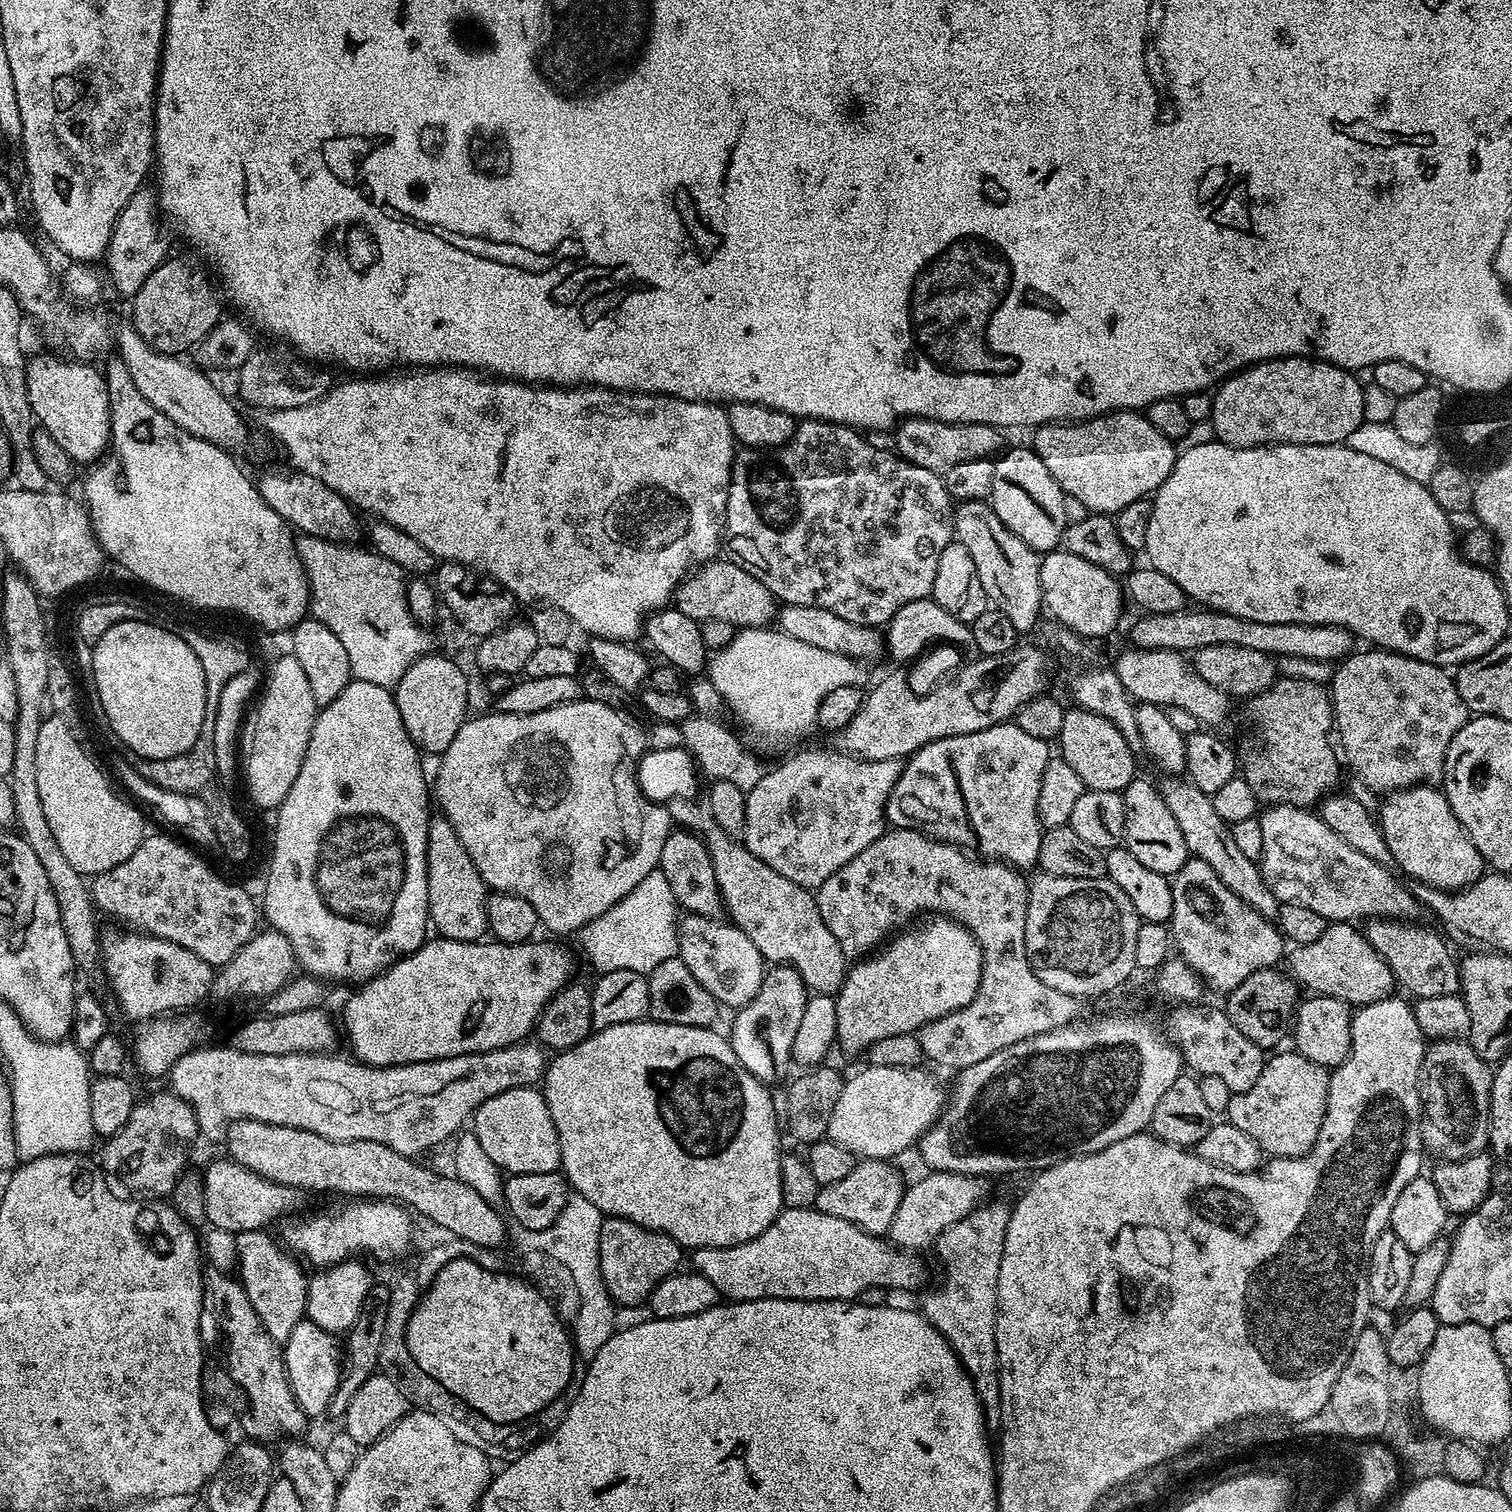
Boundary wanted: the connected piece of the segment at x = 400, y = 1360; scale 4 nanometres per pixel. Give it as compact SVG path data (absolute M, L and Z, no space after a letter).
M408 1272L391 1281L388 1291L387 1310L385 1310L382 1322L382 1345L378 1354L377 1367L379 1371L388 1376L398 1388L406 1394L409 1405L419 1411L433 1412L436 1415L452 1421L453 1427L468 1435L469 1441L476 1448L482 1450L491 1461L499 1463L511 1463L524 1454L522 1448L529 1451L526 1444L534 1444L539 1439L539 1431L516 1432L516 1428L504 1428L504 1423L494 1422L482 1414L478 1414L467 1404L460 1402L456 1396L450 1394L448 1390L436 1378L431 1378L430 1374L423 1370L418 1362L414 1362L413 1355L410 1354L409 1347L405 1342L405 1328L409 1322L409 1315L416 1308L416 1304L422 1295L422 1286L418 1282L415 1273Z

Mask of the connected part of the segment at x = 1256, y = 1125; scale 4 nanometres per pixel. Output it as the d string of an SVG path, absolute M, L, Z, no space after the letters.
M1277 1051L1277 1056L1269 1055L1262 1066L1262 1074L1258 1074L1258 1082L1250 1086L1250 1090L1238 1092L1230 1098L1230 1106L1226 1113L1227 1123L1238 1126L1245 1134L1250 1134L1254 1142L1258 1142L1261 1153L1269 1157L1304 1156L1312 1149L1314 1142L1320 1136L1322 1122L1328 1105L1329 1069L1318 1066L1318 1062L1310 1062L1301 1052Z

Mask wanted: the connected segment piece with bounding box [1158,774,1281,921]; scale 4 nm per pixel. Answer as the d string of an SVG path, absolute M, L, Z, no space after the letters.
M1176 774L1159 781L1158 787L1166 806L1170 806L1170 814L1174 814L1174 822L1178 822L1178 830L1182 830L1182 838L1186 838L1189 853L1195 859L1206 862L1206 866L1210 866L1210 870L1214 870L1214 874L1218 874L1218 878L1222 878L1225 886L1234 890L1234 894L1238 894L1238 898L1242 898L1246 906L1258 910L1258 914L1268 920L1275 921L1280 915L1280 901L1266 886L1257 861L1246 858L1246 854L1239 852L1230 825L1218 818L1214 810L1212 797L1198 790L1198 786L1194 786L1188 779Z

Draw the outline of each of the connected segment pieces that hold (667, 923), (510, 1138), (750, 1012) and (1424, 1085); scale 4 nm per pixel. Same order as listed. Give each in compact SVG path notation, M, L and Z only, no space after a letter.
M654 871L646 874L622 902L610 906L606 914L598 914L594 922L581 928L578 933L580 948L584 956L603 974L610 970L634 970L650 973L654 966L674 958L680 951L680 933L678 931L678 905L666 874Z
M539 1087L511 1088L502 1094L494 1094L494 1098L486 1098L476 1107L470 1120L470 1128L478 1142L482 1142L482 1150L486 1150L490 1162L497 1164L505 1173L550 1174L560 1168L558 1130L554 1130L550 1106L546 1106L546 1098Z
M778 964L765 971L758 994L754 994L752 1001L743 1004L733 1015L736 1017L732 1020L731 1046L742 1066L746 1066L754 1078L772 1082L779 1072L787 1070L788 1063L793 1063L794 1034L798 1034L809 995L810 991L802 982L798 970L787 964Z
M1438 1040L1424 1050L1420 1071L1420 1103L1424 1146L1440 1160L1461 1160L1488 1148L1490 1090L1493 1069L1467 1040Z

